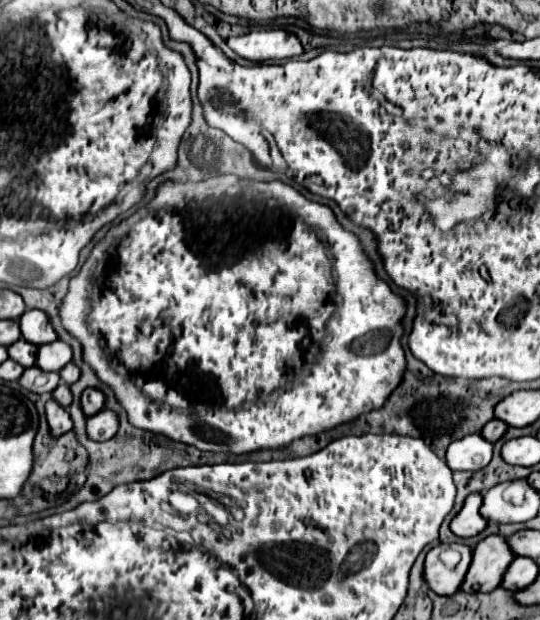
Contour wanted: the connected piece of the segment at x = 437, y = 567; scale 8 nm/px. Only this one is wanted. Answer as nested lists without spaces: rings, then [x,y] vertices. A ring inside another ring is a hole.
[[[443,543],[443,545],[433,547],[427,553],[425,573],[423,573],[429,589],[439,593],[439,595],[453,595],[455,591],[459,591],[463,577],[469,569],[469,563],[471,563],[471,547],[469,545],[463,545],[463,543],[447,543],[445,545]],[[445,549],[455,549],[455,551],[461,553],[461,561],[457,563],[457,567],[451,569],[439,559],[439,553],[445,551]]]

